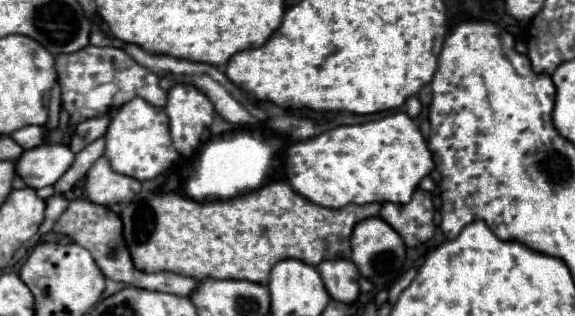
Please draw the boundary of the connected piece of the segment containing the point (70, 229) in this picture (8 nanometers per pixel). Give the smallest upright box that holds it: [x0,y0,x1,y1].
[52,200,196,296]

